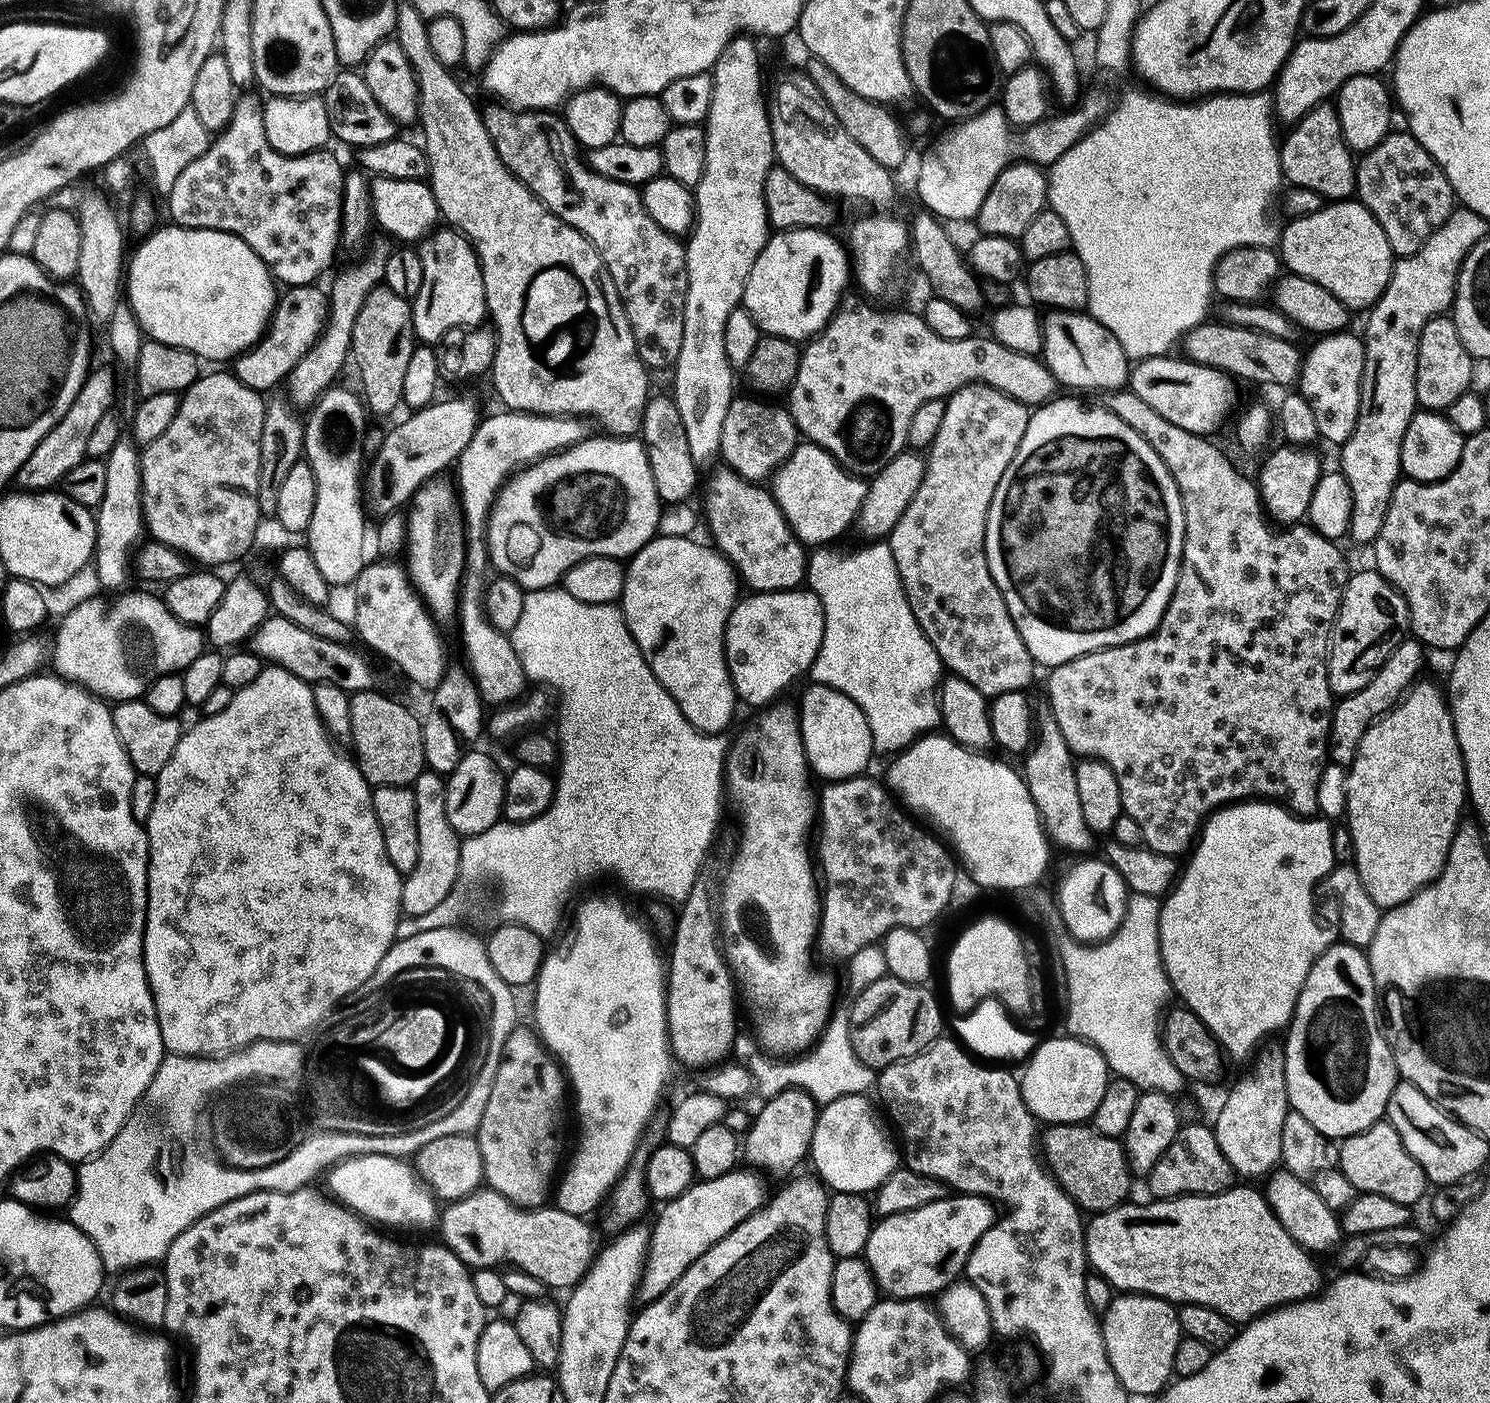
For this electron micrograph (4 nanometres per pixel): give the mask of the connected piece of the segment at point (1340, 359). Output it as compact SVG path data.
M1337 334L1319 339L1312 349L1307 349L1304 369L1300 371L1299 395L1310 402L1310 410L1314 410L1314 418L1318 418L1321 437L1336 446L1343 446L1350 439L1360 421L1366 366L1365 341L1352 335Z

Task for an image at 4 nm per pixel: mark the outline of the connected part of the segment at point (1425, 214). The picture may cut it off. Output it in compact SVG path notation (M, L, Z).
M1392 130L1378 146L1363 153L1356 166L1355 195L1378 218L1378 226L1382 226L1396 258L1418 254L1458 207L1456 191L1442 166L1411 131L1403 131Z

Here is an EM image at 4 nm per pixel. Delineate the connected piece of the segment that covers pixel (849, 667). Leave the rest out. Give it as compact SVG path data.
M872 542L869 548L860 548L849 556L832 551L836 550L813 551L807 571L807 583L820 596L826 618L825 640L810 676L815 683L830 686L862 706L862 714L866 714L866 722L870 722L874 734L877 753L899 754L920 737L941 727L939 691L946 669L910 610L891 543Z

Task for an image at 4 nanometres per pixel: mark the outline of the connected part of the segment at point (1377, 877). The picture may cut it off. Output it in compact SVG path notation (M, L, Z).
M1417 683L1412 691L1397 704L1396 709L1387 712L1382 719L1373 724L1372 729L1362 738L1354 762L1346 772L1346 776L1348 776L1348 821L1346 821L1346 827L1352 832L1353 844L1356 847L1354 867L1362 874L1362 882L1366 882L1366 890L1370 893L1370 898L1374 898L1374 902L1382 910L1402 906L1407 900L1418 895L1423 888L1429 888L1442 875L1446 862L1450 858L1450 846L1454 846L1456 831L1462 827L1462 821L1465 819L1465 817L1463 818L1464 804L1466 808L1469 803L1468 775L1464 765L1464 755L1456 737L1456 724L1452 721L1449 697L1443 687L1439 688L1436 684L1424 683Z

